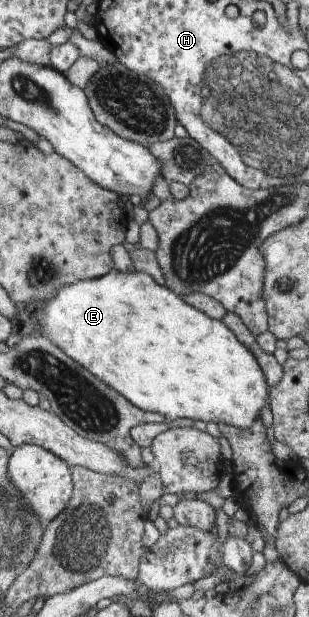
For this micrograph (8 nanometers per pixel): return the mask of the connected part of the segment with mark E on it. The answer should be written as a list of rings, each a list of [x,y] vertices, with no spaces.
[[[113,268],[111,273],[96,279],[87,279],[76,283],[60,286],[56,293],[41,304],[35,304],[25,311],[32,313],[39,324],[42,336],[47,337],[56,344],[67,356],[75,362],[86,367],[98,379],[107,383],[113,390],[124,395],[129,402],[144,411],[151,411],[165,415],[169,422],[177,418],[191,418],[191,420],[202,420],[203,422],[226,422],[231,426],[249,428],[260,416],[261,409],[268,405],[268,383],[265,382],[264,371],[260,363],[256,361],[253,354],[235,337],[235,332],[221,319],[211,318],[204,311],[197,310],[187,300],[166,285],[161,286],[147,273],[141,271],[125,272]]]

